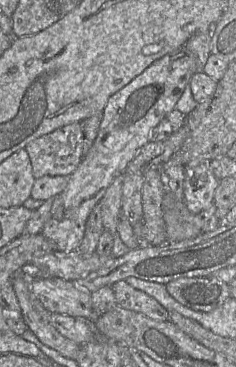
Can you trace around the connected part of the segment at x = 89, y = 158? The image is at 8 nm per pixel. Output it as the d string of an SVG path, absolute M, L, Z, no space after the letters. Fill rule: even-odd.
M184 46L155 60L141 74L136 76L122 89L114 93L103 109L103 117L95 140L88 145L87 151L76 168L68 176L66 188L61 192L64 214L60 219L51 219L43 227L41 234L56 245L62 252L76 251L80 246L89 214L104 196L115 177L122 175L129 162L149 140L151 130L172 111L183 94L192 75L200 69L196 56Z

